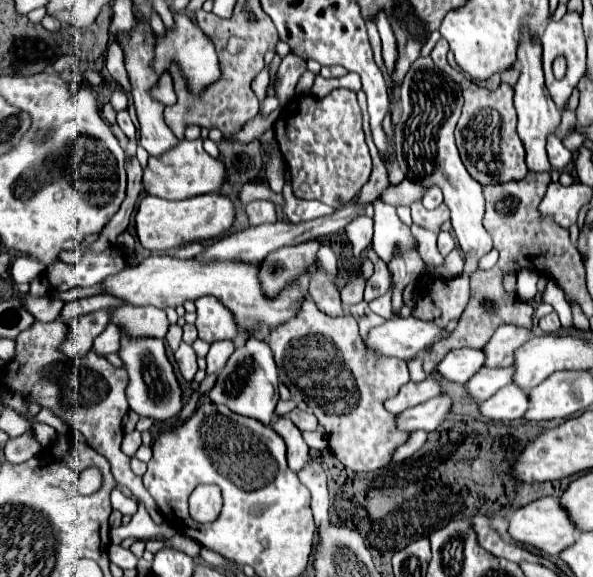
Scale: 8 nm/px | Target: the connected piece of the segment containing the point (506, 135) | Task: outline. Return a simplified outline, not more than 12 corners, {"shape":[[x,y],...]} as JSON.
{"shape":[[432,49],[438,69],[462,89],[456,145],[482,185],[520,181],[524,145],[516,135],[514,89],[496,91]]}

